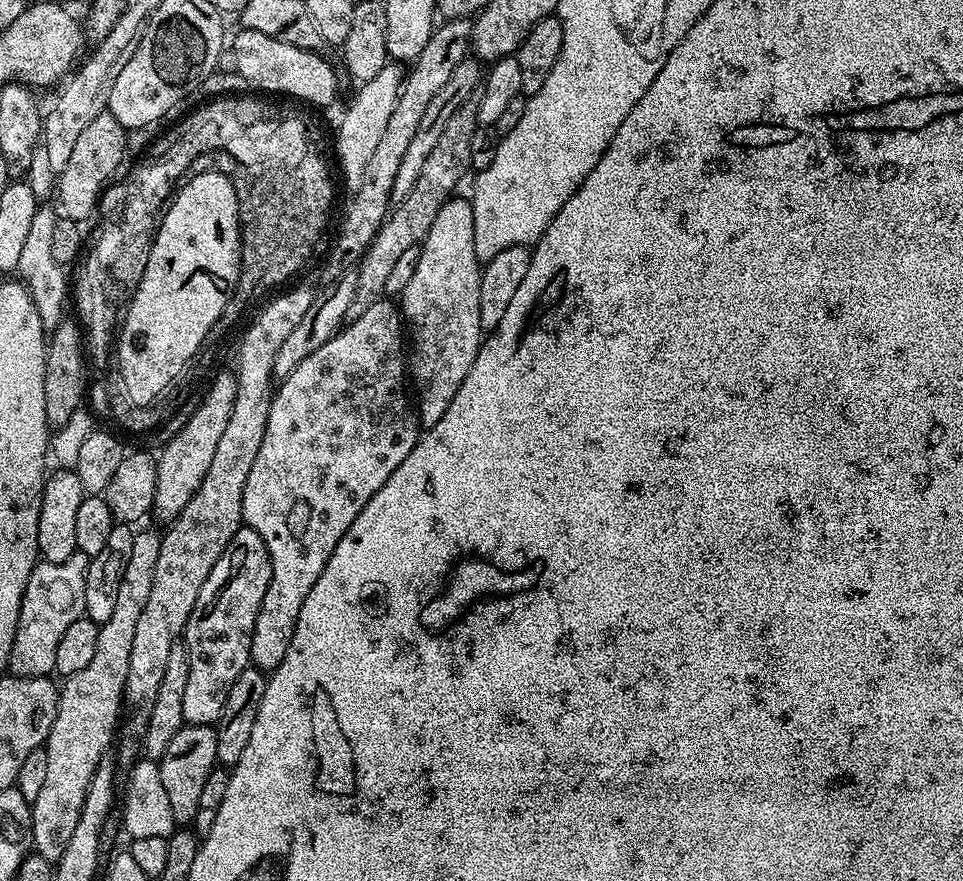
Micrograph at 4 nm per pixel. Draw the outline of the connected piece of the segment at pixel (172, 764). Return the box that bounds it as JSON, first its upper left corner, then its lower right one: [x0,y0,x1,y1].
[158,724,218,826]

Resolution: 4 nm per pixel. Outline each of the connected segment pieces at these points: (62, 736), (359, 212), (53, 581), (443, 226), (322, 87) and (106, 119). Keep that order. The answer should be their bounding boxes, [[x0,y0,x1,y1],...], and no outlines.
[[30,532,161,862],[324,19,472,285],[8,552,89,676],[398,199,482,429],[230,28,336,108],[54,111,127,222]]

